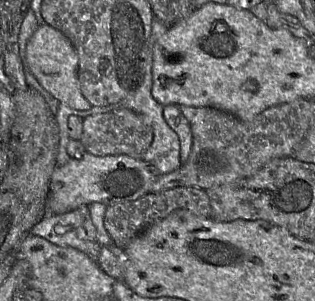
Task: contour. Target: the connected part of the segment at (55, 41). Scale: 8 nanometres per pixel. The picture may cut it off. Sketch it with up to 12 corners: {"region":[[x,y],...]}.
{"region":[[39,25],[26,60],[60,103],[92,107],[80,90],[78,55],[62,32]]}

